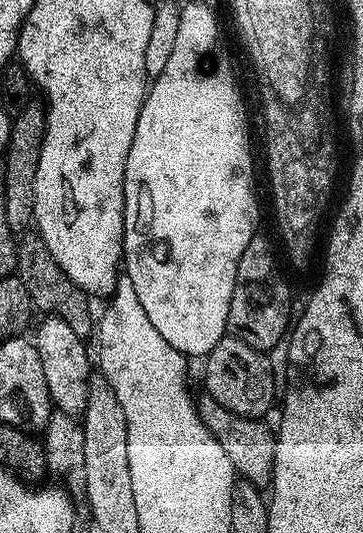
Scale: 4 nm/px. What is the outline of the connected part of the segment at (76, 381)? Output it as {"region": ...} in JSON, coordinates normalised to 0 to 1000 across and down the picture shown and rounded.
{"region":[[[124,595],[118,606],[94,627],[91,642],[110,666],[110,683],[121,692],[121,711],[132,717],[138,756],[157,771],[207,784],[223,782],[242,754],[242,732],[253,704],[253,675],[242,672],[234,636],[174,598]]]}

